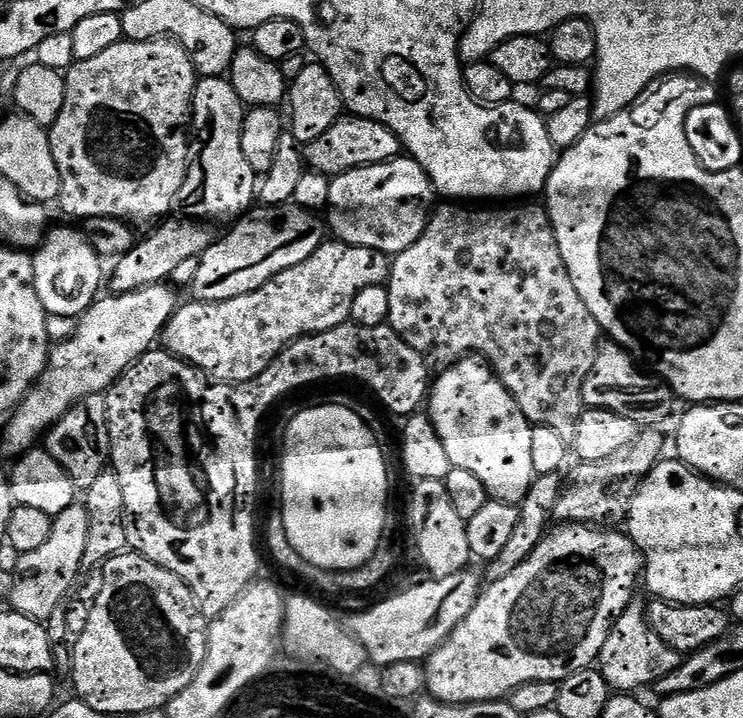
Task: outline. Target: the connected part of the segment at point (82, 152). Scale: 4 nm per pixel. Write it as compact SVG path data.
M167 38L123 39L95 58L76 61L67 69L64 81L66 102L62 102L62 114L48 133L54 166L58 166L60 175L58 207L68 216L77 216L80 222L114 218L139 226L163 221L176 204L190 163L192 99L198 73L188 51Z

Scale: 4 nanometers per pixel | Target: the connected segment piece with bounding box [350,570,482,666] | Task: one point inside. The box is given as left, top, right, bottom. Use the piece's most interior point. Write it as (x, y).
(410, 626)

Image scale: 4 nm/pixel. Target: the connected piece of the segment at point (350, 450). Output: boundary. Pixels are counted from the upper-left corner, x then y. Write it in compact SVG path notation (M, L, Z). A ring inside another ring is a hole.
M320 404L317 408L308 408L300 412L288 424L288 433L284 436L284 461L280 464L280 500L284 514L284 529L294 546L294 550L306 562L328 572L348 572L352 568L360 568L376 553L380 539L386 534L384 515L388 508L388 464L384 461L384 452L376 445L376 436L368 429L368 424L352 408L343 408L340 404Z

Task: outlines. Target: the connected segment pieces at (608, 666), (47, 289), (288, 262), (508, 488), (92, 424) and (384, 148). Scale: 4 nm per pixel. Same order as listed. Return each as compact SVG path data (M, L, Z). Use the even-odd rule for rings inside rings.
M633 599L628 609L612 623L610 634L600 651L598 667L602 678L606 678L609 689L620 694L632 694L635 688L655 685L657 680L666 678L670 670L678 670L682 656L673 650L648 625L645 601Z
M53 227L34 252L34 286L42 306L49 316L62 315L79 318L97 299L100 288L102 257L83 231Z
M293 203L281 204L279 208L257 207L239 217L232 226L195 261L192 292L197 301L213 304L250 294L270 282L270 278L282 274L282 270L306 262L306 258L310 258L326 240L325 221L317 213L298 208Z
M475 355L465 356L455 364L447 365L441 372L444 373L437 380L435 377L430 388L430 415L438 430L438 438L442 438L442 446L446 446L452 467L470 470L470 474L475 474L482 486L486 486L491 499L519 506L537 477L530 442L534 427L532 421L526 418L526 414L522 414L508 387L483 359Z
M97 394L78 401L53 428L48 429L46 450L50 458L54 458L54 462L58 462L62 470L66 470L66 474L70 474L77 490L87 490L94 486L98 474L109 467L112 455L107 399Z
M351 114L341 115L340 120L334 122L334 126L330 126L330 130L326 130L326 134L314 138L314 142L310 142L303 149L307 167L311 171L320 172L329 178L341 176L343 172L349 172L355 168L365 168L367 164L381 164L387 160L395 160L401 155L401 152L400 139L386 125L377 120L367 120L365 116Z

